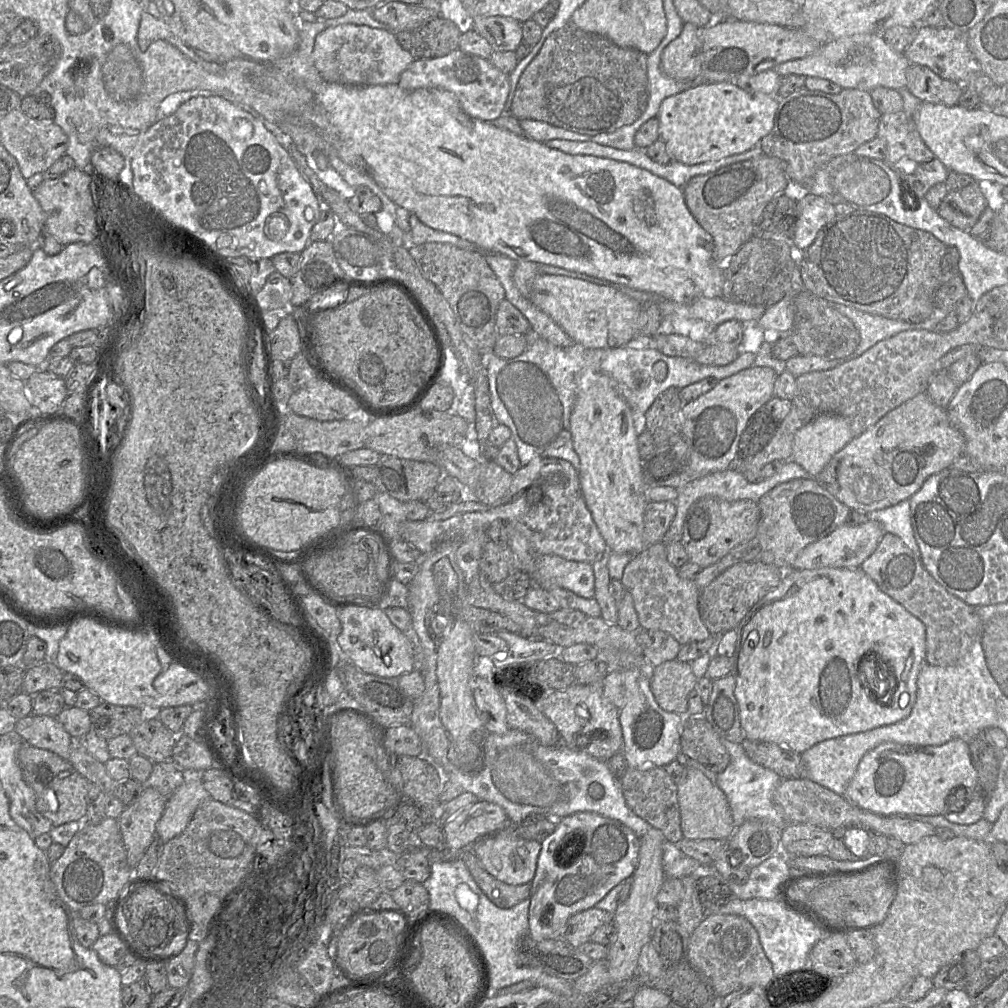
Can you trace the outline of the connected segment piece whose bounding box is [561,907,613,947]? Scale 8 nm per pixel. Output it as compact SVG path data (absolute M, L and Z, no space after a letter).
M596 907L590 908L568 919L561 938L571 946L579 947L590 941L591 935L598 927L611 921L613 915L609 912Z

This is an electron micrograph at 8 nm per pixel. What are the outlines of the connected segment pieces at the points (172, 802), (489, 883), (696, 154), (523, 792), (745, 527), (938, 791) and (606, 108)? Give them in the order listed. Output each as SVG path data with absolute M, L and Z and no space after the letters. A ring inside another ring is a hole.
M184 770L184 782L167 799L156 824L156 837L163 844L181 834L197 807L203 801L212 799L202 783L203 772Z
M472 846L461 853L461 859L482 892L497 907L511 908L530 897L531 884L510 885L497 880L484 869Z
M730 82L703 83L669 96L662 101L657 116L659 138L665 143L672 161L687 165L717 161L743 153L755 145L759 145L760 140L773 129L777 108L778 97L762 92L747 92Z
M509 729L502 735L488 735L484 752L484 767L480 772L470 774L457 770L444 772L444 777L446 780L459 784L465 792L472 793L478 800L502 807L511 824L519 824L530 818L562 819L578 812L592 812L621 822L639 839L652 827L628 807L622 792L621 781L612 775L606 761L596 759L581 751L574 751L562 743L552 747L544 746L533 735L513 729Z
M715 497L697 500L688 509L682 528L681 543L689 561L702 569L717 563L733 548L756 536L760 518L759 504L752 500L727 501Z
M956 738L938 746L881 743L863 756L844 796L857 807L881 816L934 816L946 813L946 799L949 798L949 810L952 807L951 812L960 811L962 806L956 809L954 805L957 806L962 797L968 794L966 790L978 790L978 776L967 742ZM955 791L960 791L956 798L953 797Z
M569 21L547 37L539 53L521 74L510 114L518 120L544 121L588 136L614 132L634 123L647 107L647 57L647 54L634 48L621 47L604 36L583 31Z

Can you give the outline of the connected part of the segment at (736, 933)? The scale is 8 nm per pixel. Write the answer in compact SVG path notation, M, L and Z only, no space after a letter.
M711 914L704 918L689 936L687 962L711 984L716 997L738 990L768 990L776 982L756 929L738 915Z

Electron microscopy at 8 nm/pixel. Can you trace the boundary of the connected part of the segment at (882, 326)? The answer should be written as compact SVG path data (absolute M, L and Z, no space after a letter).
M831 303L830 305L838 312L849 318L853 322L853 324L855 325L860 334L860 343L858 344L858 347L850 357L847 357L845 359L856 358L862 355L865 351L867 351L869 348L874 346L879 341L888 339L902 331L912 330L912 328L914 328L915 325L925 324L925 321L920 323L911 323L902 320L889 319L879 315L863 312L861 310L843 304Z

